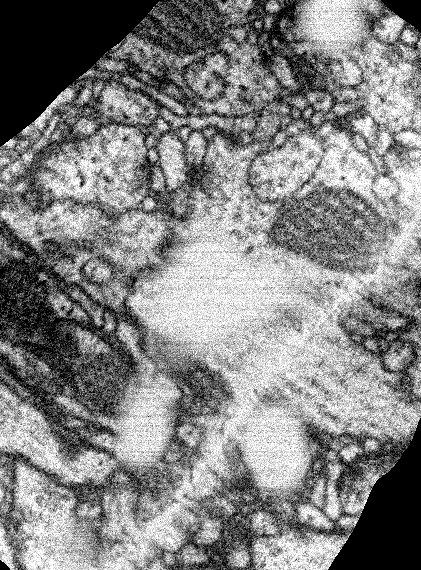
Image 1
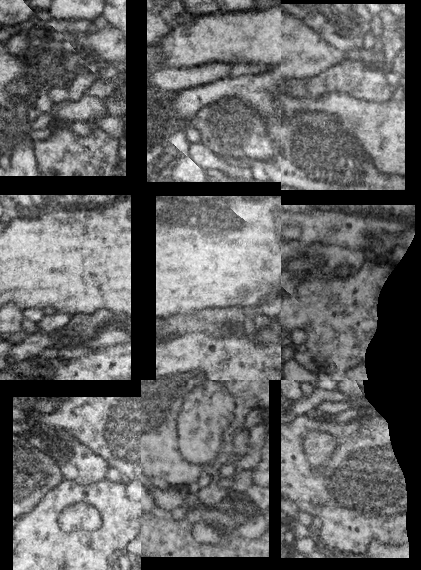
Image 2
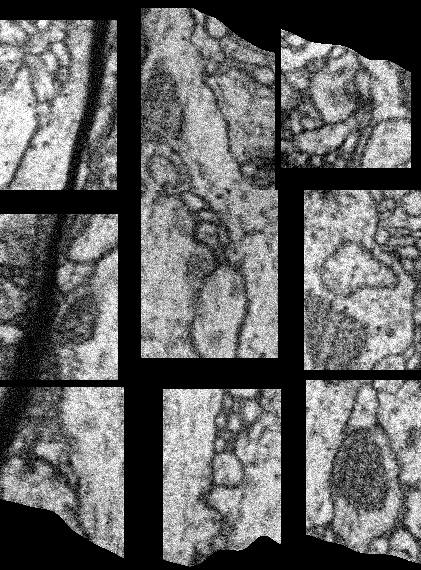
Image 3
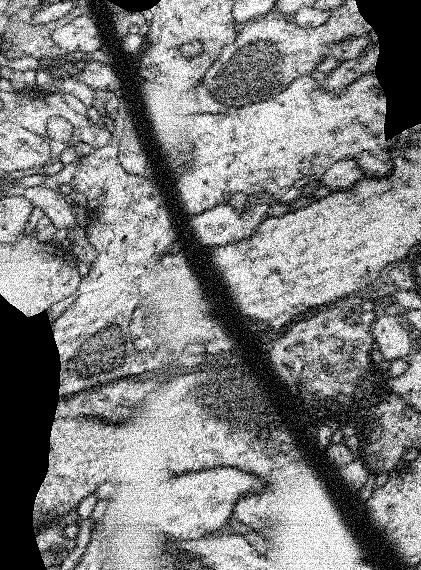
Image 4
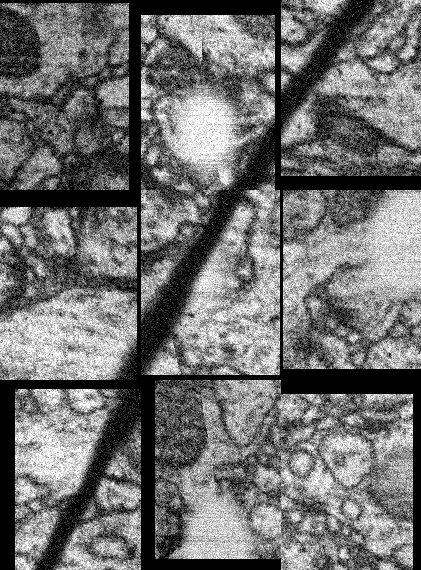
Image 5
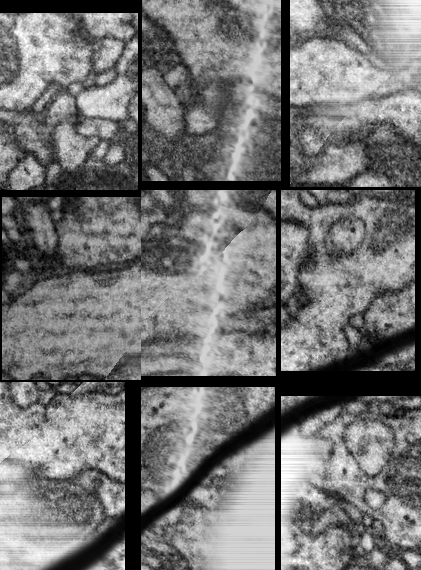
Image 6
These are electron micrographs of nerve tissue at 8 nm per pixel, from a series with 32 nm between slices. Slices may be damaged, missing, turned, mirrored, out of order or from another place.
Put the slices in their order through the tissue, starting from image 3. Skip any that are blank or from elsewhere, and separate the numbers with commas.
3, 4, 5, 6, 1, 2

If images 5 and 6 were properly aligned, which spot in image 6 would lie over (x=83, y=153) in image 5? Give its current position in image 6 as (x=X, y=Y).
(x=66, y=164)

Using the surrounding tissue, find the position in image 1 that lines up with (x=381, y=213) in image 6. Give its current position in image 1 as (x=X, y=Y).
(x=61, y=264)

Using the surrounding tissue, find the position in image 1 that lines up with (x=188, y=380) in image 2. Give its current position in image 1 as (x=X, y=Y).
(x=276, y=208)

